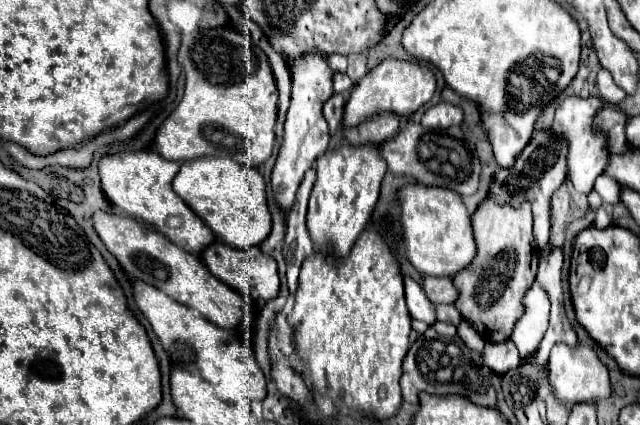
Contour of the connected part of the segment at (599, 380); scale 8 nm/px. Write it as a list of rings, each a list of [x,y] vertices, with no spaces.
[[[557,342],[549,354],[549,382],[555,396],[567,406],[573,406],[579,400],[603,400],[603,396],[611,392],[607,366],[599,360],[597,352],[587,344],[569,346],[565,342]]]

